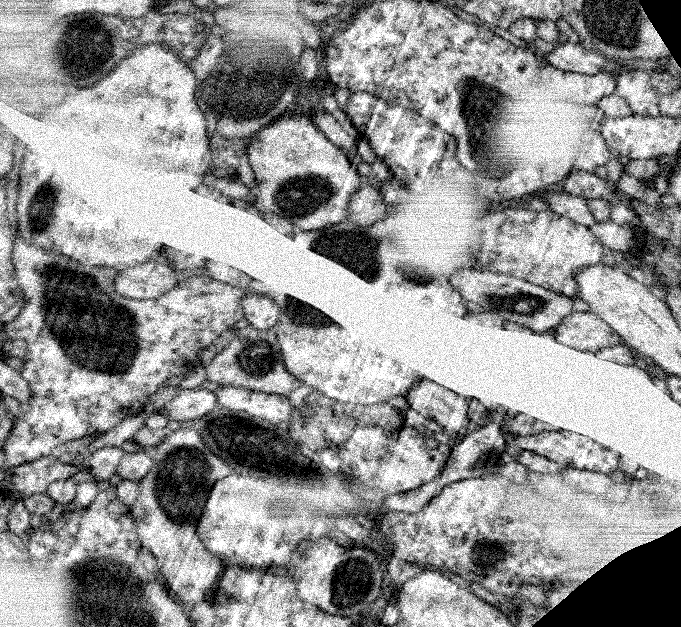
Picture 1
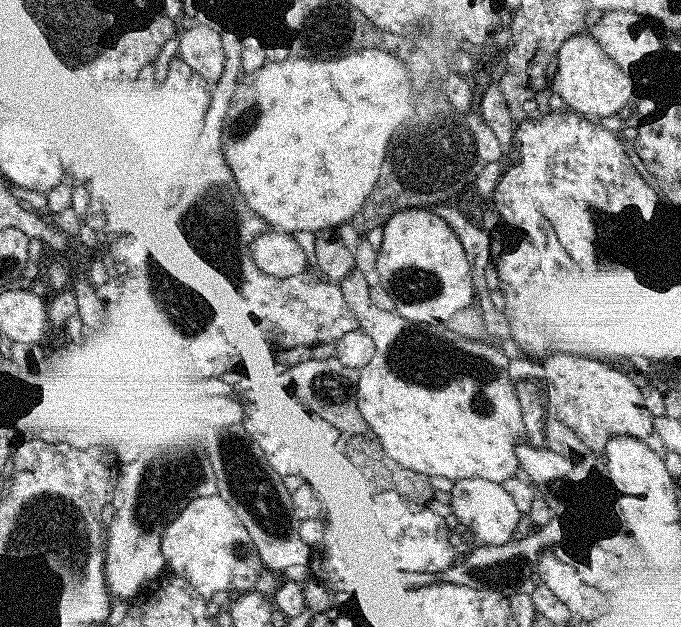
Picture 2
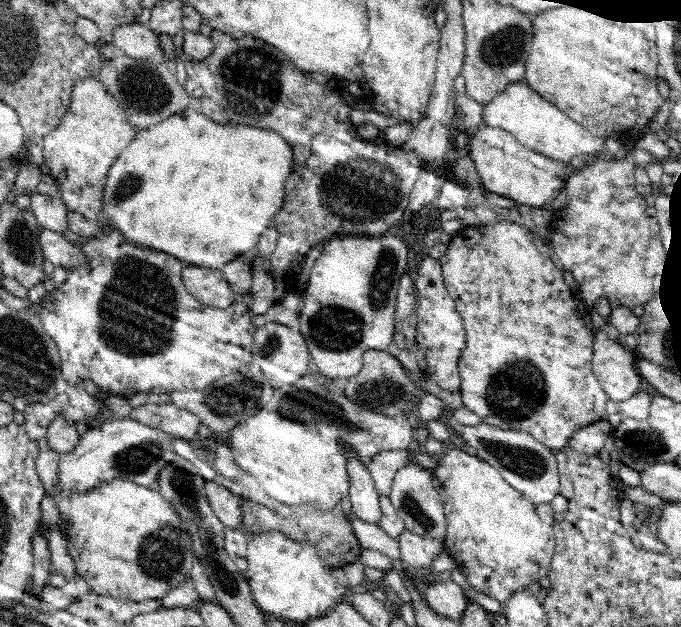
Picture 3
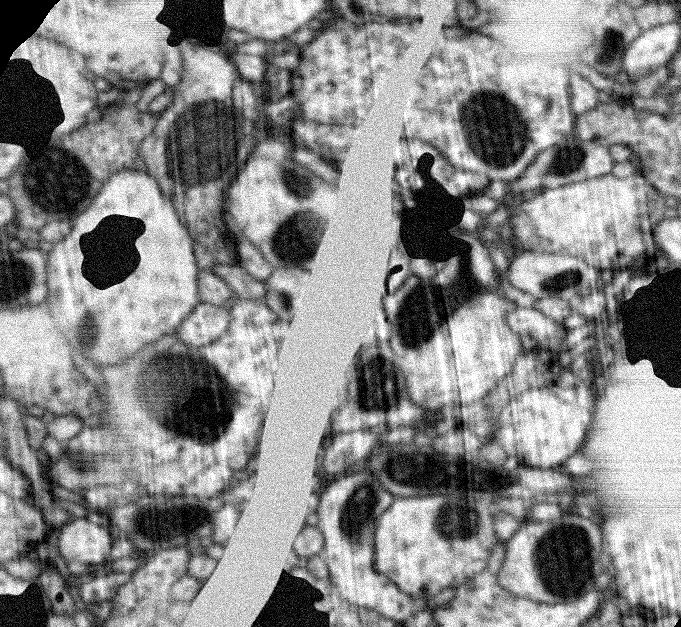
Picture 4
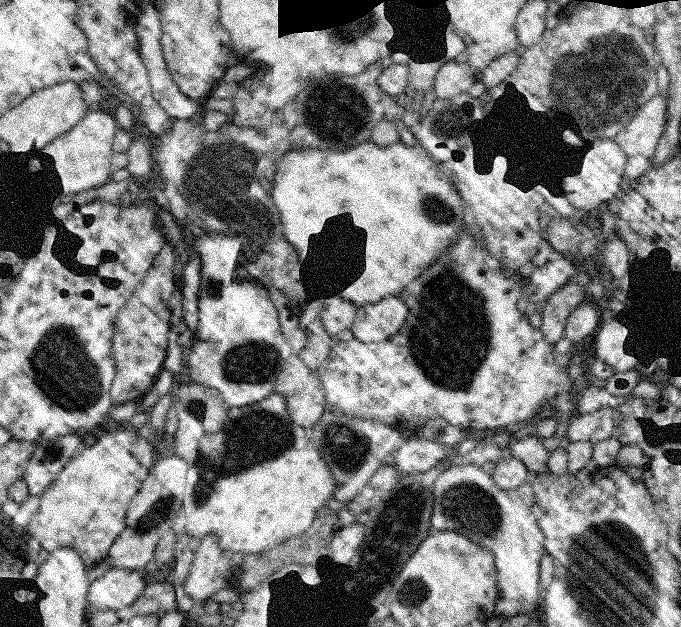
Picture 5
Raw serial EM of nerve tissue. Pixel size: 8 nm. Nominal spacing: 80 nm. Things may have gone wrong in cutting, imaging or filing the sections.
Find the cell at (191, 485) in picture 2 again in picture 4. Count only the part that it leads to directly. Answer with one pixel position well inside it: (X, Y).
(350, 509)

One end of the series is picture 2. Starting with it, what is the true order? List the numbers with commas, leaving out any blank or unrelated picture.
2, 1, 5, 4, 3

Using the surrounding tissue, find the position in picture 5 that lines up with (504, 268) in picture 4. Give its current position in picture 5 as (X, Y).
(187, 445)

